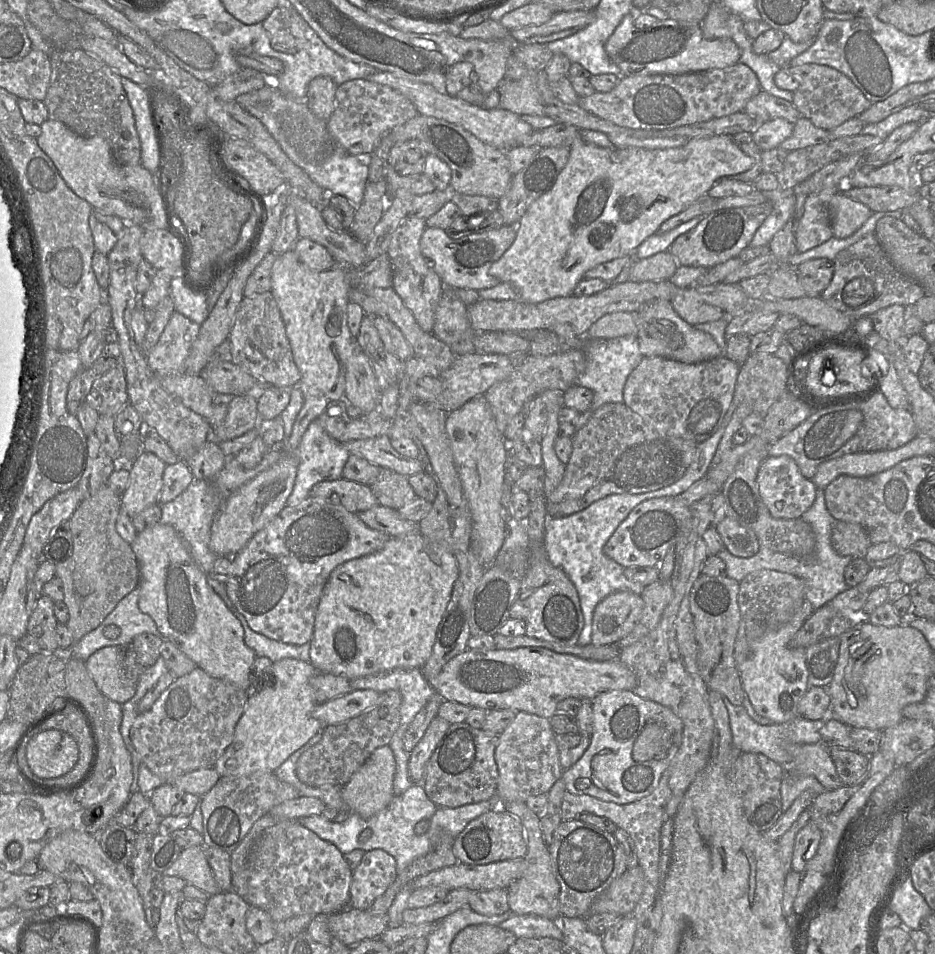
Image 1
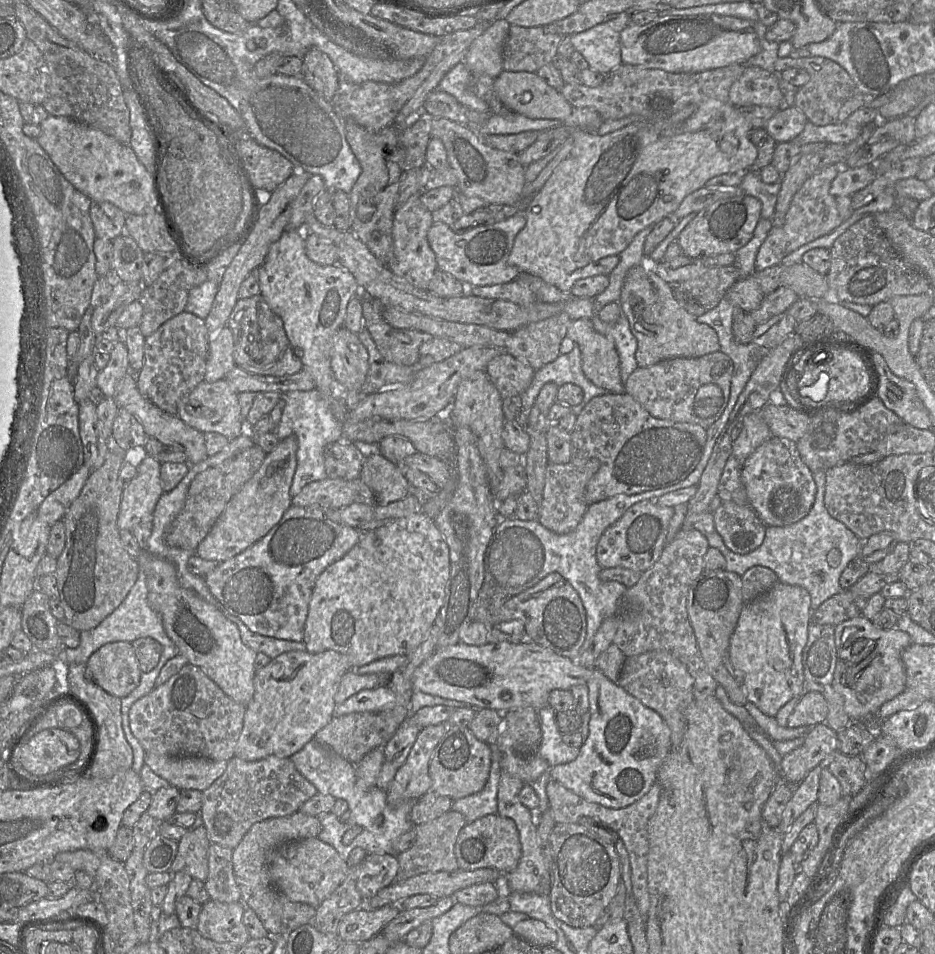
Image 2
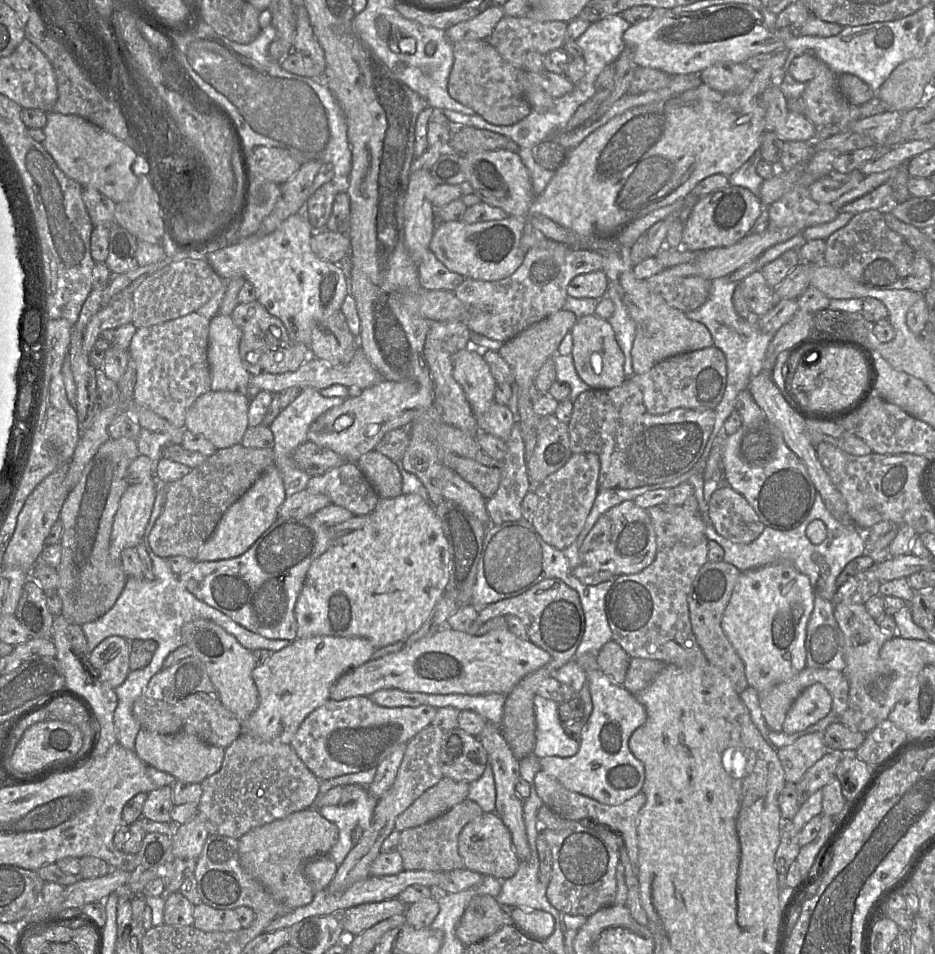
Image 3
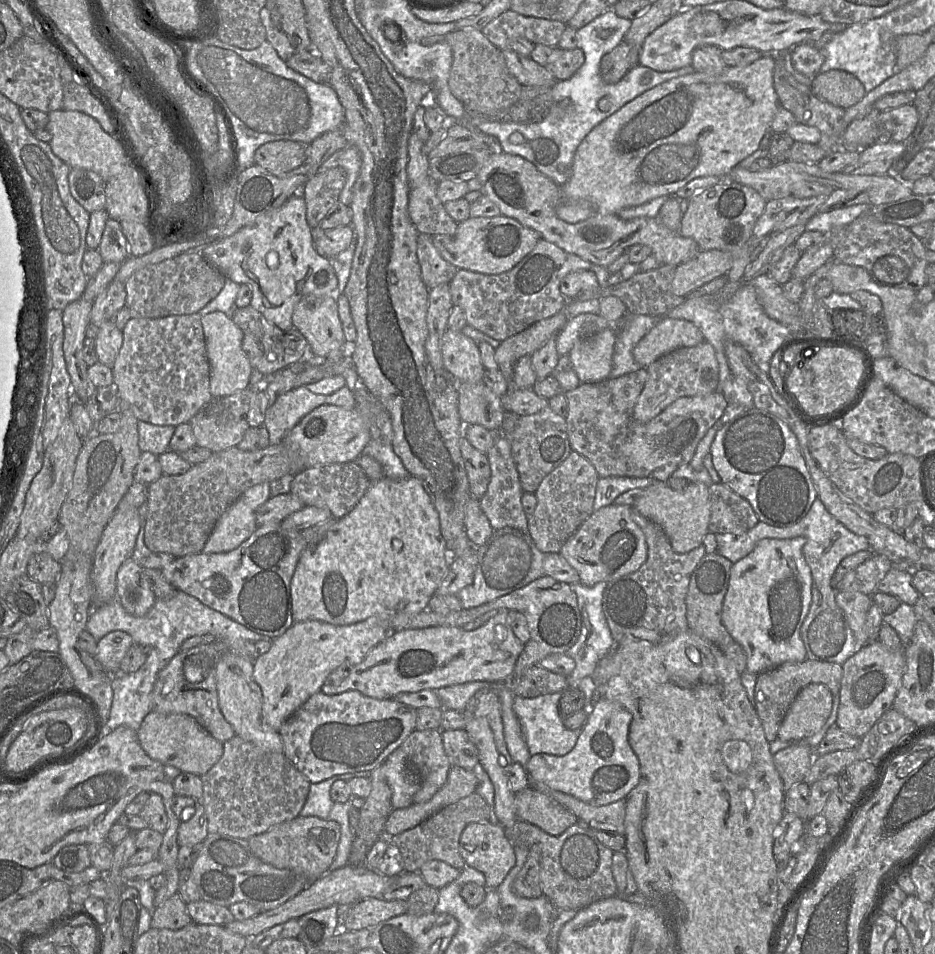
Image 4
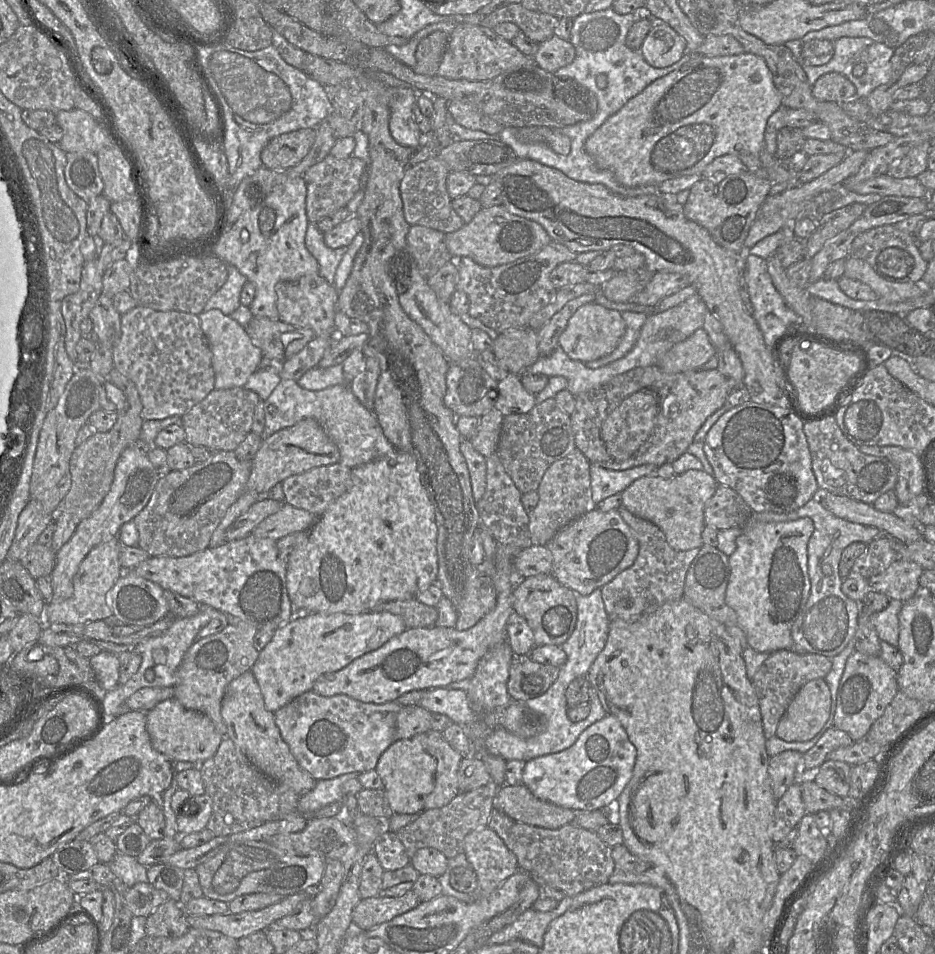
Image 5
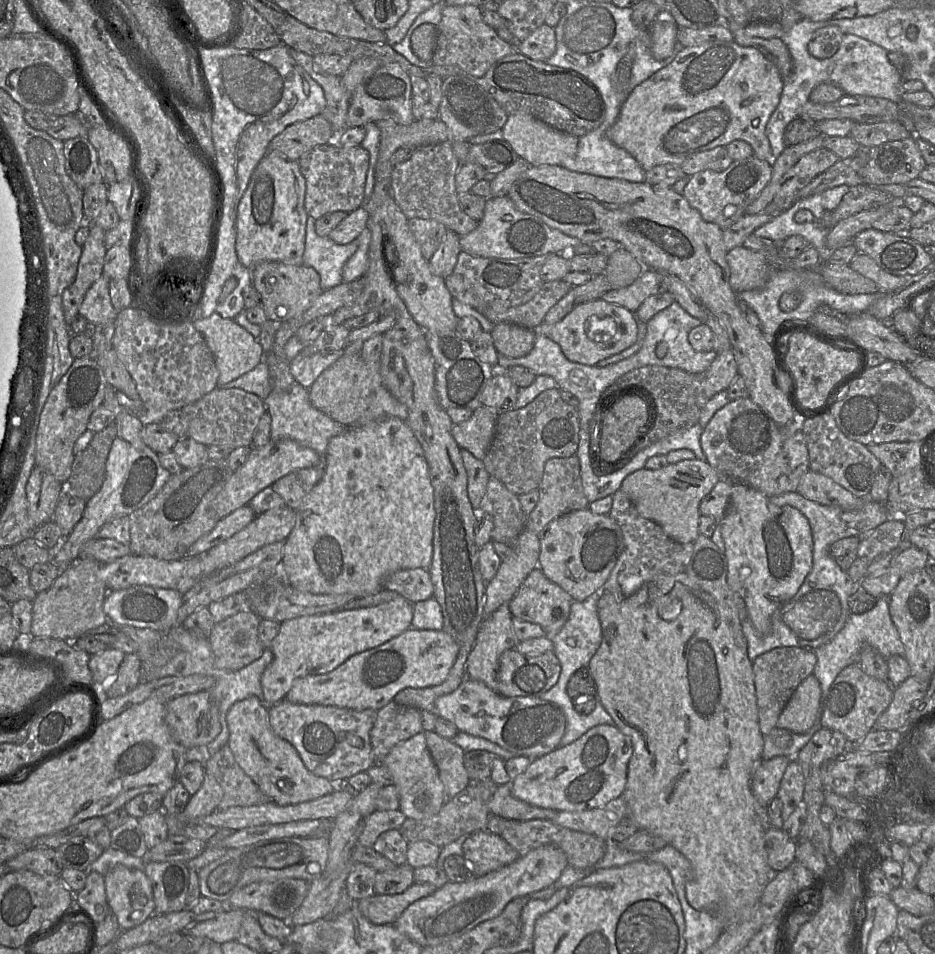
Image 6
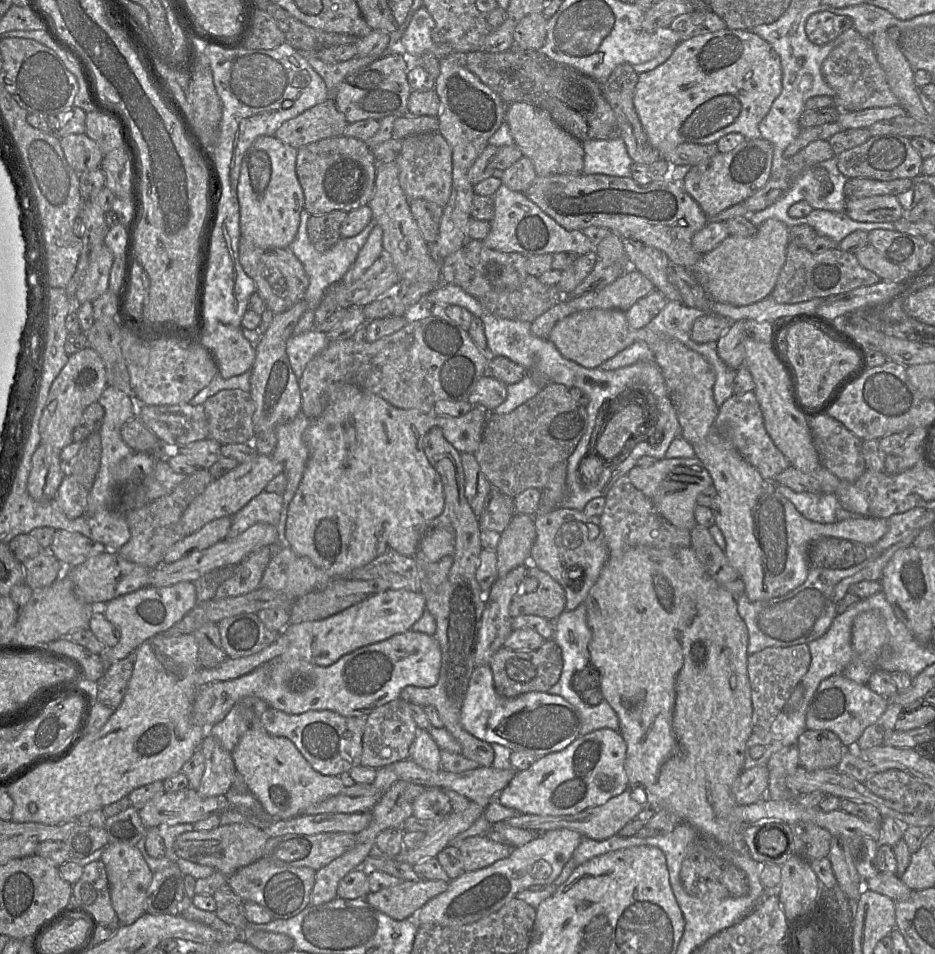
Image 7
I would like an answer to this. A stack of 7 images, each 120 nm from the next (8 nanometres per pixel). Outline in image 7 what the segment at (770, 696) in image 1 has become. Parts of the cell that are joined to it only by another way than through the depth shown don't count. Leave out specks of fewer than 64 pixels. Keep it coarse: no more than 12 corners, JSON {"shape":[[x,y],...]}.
{"shape":[[646,327],[749,600],[802,585],[812,542],[873,546],[884,518],[806,519],[715,428],[707,360]]}

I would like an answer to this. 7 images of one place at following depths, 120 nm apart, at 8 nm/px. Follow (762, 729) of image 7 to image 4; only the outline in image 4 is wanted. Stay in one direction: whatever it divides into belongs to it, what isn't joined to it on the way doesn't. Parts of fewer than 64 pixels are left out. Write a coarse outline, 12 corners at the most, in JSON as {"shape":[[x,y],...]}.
{"shape":[[810,659],[758,674],[755,710],[767,741],[805,686],[840,694],[842,665]]}

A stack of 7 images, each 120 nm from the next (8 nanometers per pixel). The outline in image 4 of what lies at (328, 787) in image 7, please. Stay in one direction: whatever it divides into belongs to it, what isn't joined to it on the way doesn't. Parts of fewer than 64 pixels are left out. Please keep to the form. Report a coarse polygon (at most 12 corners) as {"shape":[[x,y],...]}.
{"shape":[[231,652],[216,666],[218,706],[235,735],[284,753],[262,719],[253,659]]}

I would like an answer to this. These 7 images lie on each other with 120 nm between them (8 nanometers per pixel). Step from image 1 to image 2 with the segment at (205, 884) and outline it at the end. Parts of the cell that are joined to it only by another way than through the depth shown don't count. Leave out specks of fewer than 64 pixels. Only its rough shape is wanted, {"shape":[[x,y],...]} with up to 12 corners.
{"shape":[[205,826],[179,840],[171,872],[205,882],[209,841]]}

